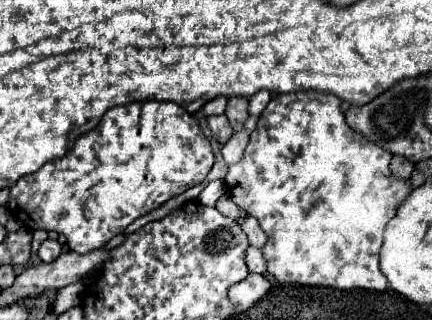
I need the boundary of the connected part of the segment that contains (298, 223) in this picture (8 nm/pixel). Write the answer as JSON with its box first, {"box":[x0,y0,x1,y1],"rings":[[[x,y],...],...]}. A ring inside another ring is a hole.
{"box":[224,93,410,291],"rings":[[[286,93],[286,95],[274,97],[266,105],[266,109],[262,111],[256,129],[250,133],[250,141],[248,141],[248,147],[244,149],[244,157],[236,165],[228,167],[228,173],[226,173],[224,179],[226,179],[226,185],[230,189],[230,197],[234,199],[234,203],[242,211],[246,211],[248,215],[252,215],[260,221],[260,227],[268,237],[266,245],[262,247],[264,259],[268,263],[268,273],[272,273],[280,283],[316,285],[316,287],[330,287],[330,289],[340,289],[340,291],[348,291],[348,289],[384,291],[388,287],[388,281],[378,267],[378,255],[380,255],[380,247],[382,247],[382,241],[384,241],[384,227],[394,217],[398,205],[408,197],[410,187],[408,187],[408,181],[396,181],[390,175],[388,165],[390,165],[392,153],[384,151],[382,147],[372,145],[372,141],[364,139],[362,135],[358,135],[356,131],[352,131],[346,125],[344,113],[340,111],[340,103],[342,101],[336,95],[326,95],[326,99],[322,95],[314,95],[314,93],[308,95],[308,97],[306,95],[302,97],[302,95],[296,95],[296,93]]]}

